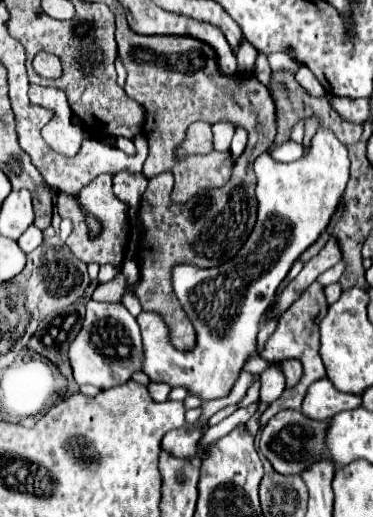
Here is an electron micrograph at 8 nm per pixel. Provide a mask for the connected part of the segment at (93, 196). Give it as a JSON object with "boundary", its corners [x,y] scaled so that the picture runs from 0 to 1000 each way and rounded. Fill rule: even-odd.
{"boundary":[[[263,338],[252,350],[241,350],[231,362],[220,362],[204,377],[155,373],[150,400],[155,400],[161,420],[188,424],[193,435],[198,435],[182,462],[209,462],[209,466],[177,466],[177,474],[188,478],[188,485],[214,505],[268,509],[268,513],[273,509],[300,509],[306,516],[322,516],[322,509],[332,505],[338,466],[343,466],[343,455],[349,455],[349,427],[343,427],[338,397],[300,373],[300,338]],[[257,358],[268,358],[273,366],[257,366]],[[236,416],[257,420],[257,427],[273,435],[268,455],[257,455],[257,458],[241,455],[241,443],[236,443],[236,431],[231,431]]]}

